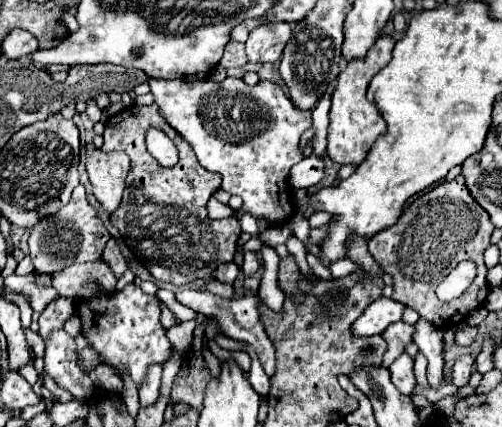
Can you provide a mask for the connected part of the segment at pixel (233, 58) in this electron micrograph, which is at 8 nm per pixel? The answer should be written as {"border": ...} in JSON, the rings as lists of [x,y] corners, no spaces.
{"border":[[[231,41],[231,43],[225,47],[225,53],[223,53],[221,65],[226,69],[241,68],[245,63],[247,63],[245,44],[237,41]]]}

